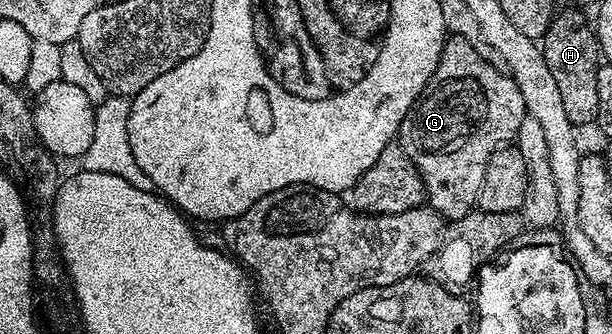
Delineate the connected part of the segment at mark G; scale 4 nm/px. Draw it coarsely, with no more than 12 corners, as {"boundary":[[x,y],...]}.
{"boundary":[[466,37],[402,120],[429,208],[475,212],[488,159],[528,116]]}

